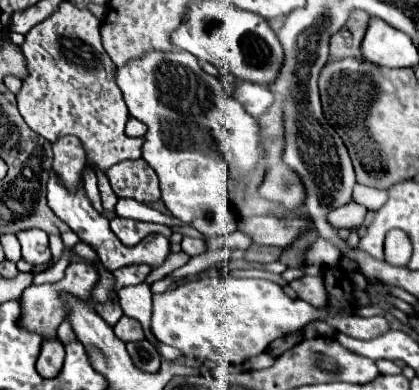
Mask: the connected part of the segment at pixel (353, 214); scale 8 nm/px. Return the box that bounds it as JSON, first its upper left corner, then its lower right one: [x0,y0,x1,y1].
[328,201,368,229]

